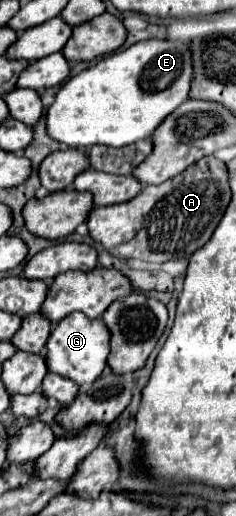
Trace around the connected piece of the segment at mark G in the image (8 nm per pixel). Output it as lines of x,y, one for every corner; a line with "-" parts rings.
72,313
54,325
46,349
44,359
50,373
66,377
76,385
94,383
106,367
106,357
110,353
110,331
102,323
102,319
88,319
82,313

